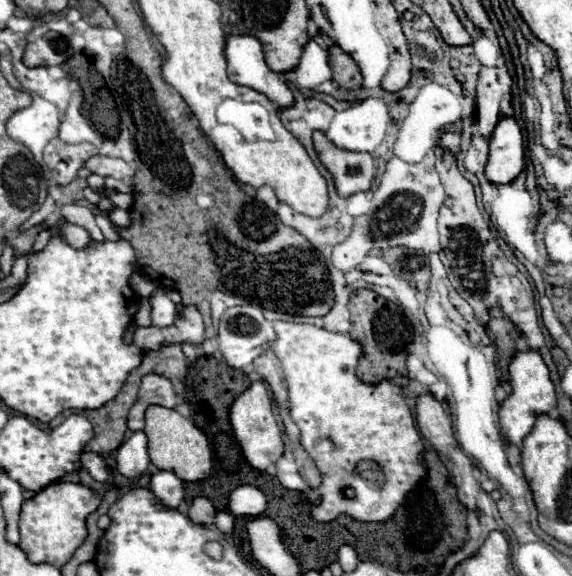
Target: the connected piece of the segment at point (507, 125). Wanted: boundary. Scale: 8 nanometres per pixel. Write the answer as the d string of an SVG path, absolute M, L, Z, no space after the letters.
M512 117L500 119L490 139L490 157L486 165L486 179L502 185L512 183L524 169L524 145L518 123Z

